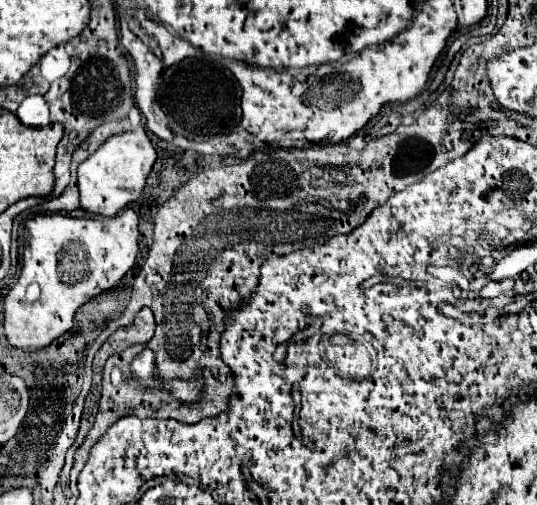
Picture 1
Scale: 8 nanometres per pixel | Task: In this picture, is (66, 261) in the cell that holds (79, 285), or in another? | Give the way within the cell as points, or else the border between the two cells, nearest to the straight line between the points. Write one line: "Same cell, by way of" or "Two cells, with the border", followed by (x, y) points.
Same cell, by way of (80, 286), (85, 282)

